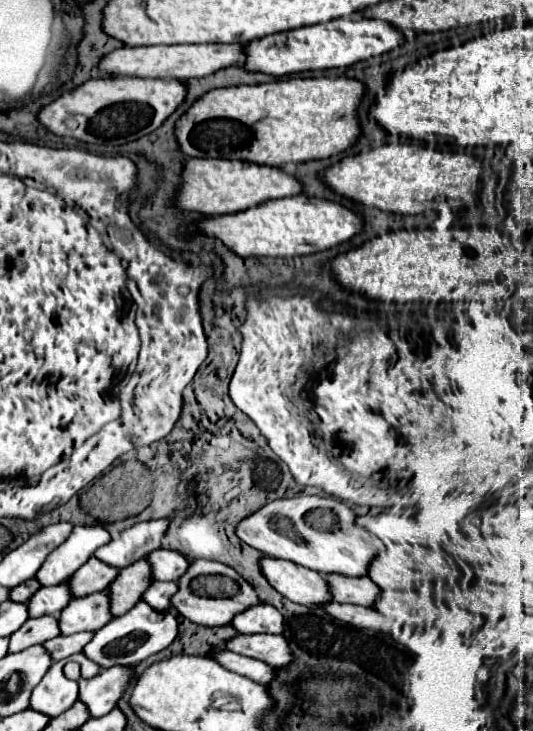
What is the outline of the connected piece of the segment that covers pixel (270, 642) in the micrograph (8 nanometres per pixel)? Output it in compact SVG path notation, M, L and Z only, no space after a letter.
M237 634L225 642L225 648L269 666L287 666L293 658L287 640L277 634Z

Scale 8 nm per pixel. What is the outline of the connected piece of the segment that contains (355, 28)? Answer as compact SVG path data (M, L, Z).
M335 18L333 22L321 22L315 26L303 26L299 30L287 30L283 34L269 34L267 38L251 40L243 46L243 68L247 72L263 72L271 76L285 76L293 72L325 70L349 66L359 60L383 54L395 46L401 46L405 36L383 20L369 18Z

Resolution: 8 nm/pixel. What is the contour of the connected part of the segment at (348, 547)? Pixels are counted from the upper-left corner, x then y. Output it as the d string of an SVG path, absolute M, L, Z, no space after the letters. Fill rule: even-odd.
M305 494L297 498L279 498L239 520L235 524L235 536L267 556L291 560L319 574L337 572L345 576L365 576L371 558L379 554L383 542L367 534L367 530L359 530L351 522L351 512L351 508L335 498Z

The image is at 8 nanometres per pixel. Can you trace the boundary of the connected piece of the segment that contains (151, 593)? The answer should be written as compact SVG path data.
M153 582L141 596L143 602L147 602L153 610L167 610L169 608L169 598L175 594L175 582Z

